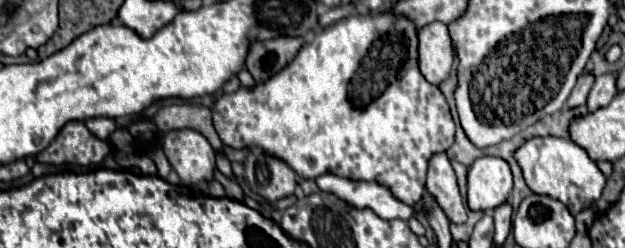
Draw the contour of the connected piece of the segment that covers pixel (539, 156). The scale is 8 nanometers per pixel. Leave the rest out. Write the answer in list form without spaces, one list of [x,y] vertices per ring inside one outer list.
[[[553,136],[533,138],[515,152],[515,158],[523,168],[527,186],[535,194],[545,194],[555,200],[561,200],[571,214],[577,214],[593,206],[593,202],[601,198],[603,186],[607,186],[607,178],[597,168],[597,164],[589,158],[589,154],[581,146],[577,146],[571,140],[553,138]]]

